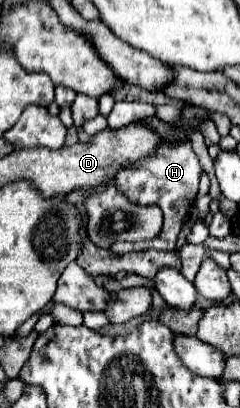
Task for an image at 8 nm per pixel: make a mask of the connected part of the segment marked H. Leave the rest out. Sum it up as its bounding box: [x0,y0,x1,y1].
[111,141,203,253]

